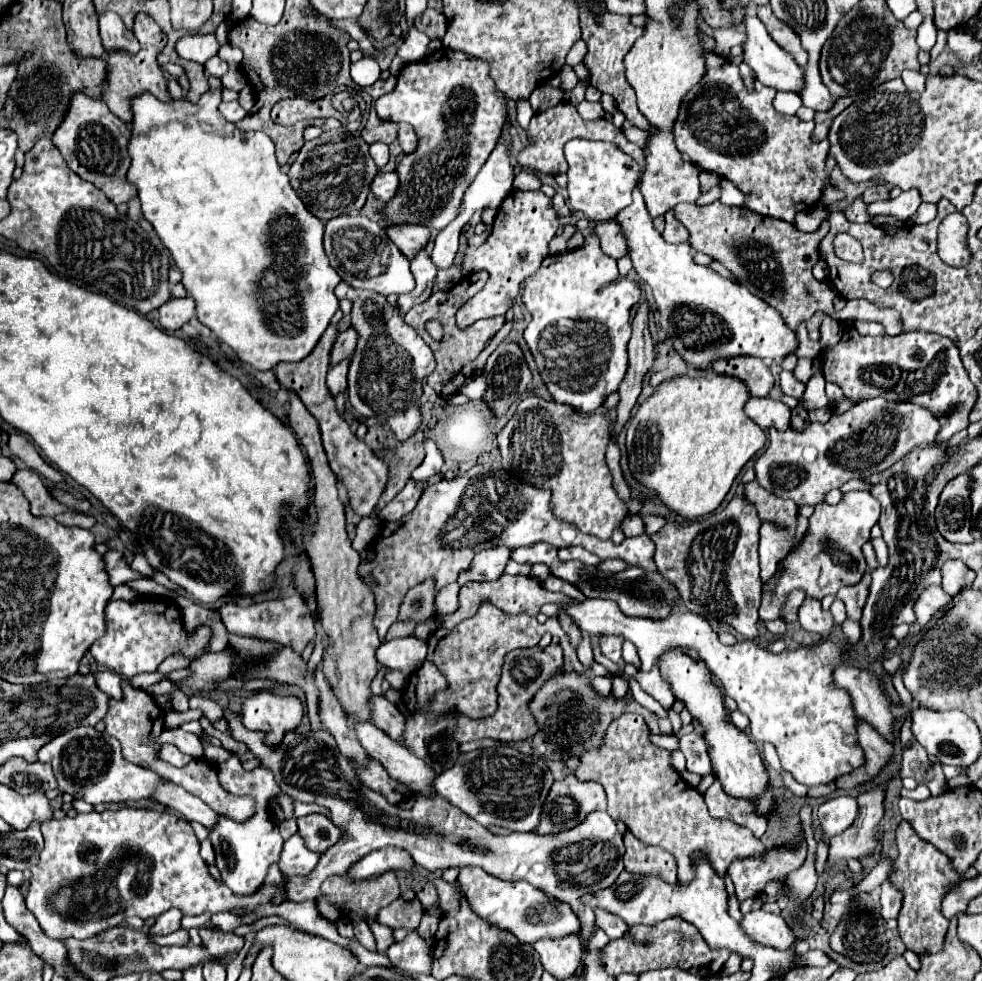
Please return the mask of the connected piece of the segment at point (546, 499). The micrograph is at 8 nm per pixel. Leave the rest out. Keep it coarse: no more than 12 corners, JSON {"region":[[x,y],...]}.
{"region":[[524,482],[430,484],[360,576],[384,640],[408,588],[548,542],[654,570],[648,534],[588,536]]}

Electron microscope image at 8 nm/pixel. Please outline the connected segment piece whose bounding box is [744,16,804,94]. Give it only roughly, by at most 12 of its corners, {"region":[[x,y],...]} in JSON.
{"region":[[744,16],[744,62],[774,90],[796,92],[804,70],[756,16]]}

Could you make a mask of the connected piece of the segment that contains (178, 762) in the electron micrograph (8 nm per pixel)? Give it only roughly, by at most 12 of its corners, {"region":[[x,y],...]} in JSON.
{"region":[[172,744],[158,750],[158,758],[172,766],[186,766],[192,760]]}

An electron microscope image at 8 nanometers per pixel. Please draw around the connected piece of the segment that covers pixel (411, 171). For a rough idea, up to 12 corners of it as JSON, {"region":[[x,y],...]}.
{"region":[[440,48],[376,100],[412,124],[382,226],[448,226],[498,144],[488,62]]}

